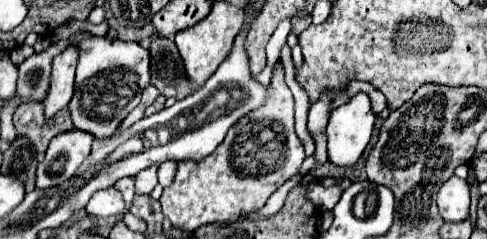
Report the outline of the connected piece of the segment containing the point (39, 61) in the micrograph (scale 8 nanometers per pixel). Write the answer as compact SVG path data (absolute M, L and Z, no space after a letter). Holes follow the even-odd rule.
M70 40L52 43L43 52L33 54L25 62L19 64L17 98L21 102L41 102L41 98L47 96L47 90L51 84L51 62L70 44ZM23 64L25 64L25 68L23 68Z

